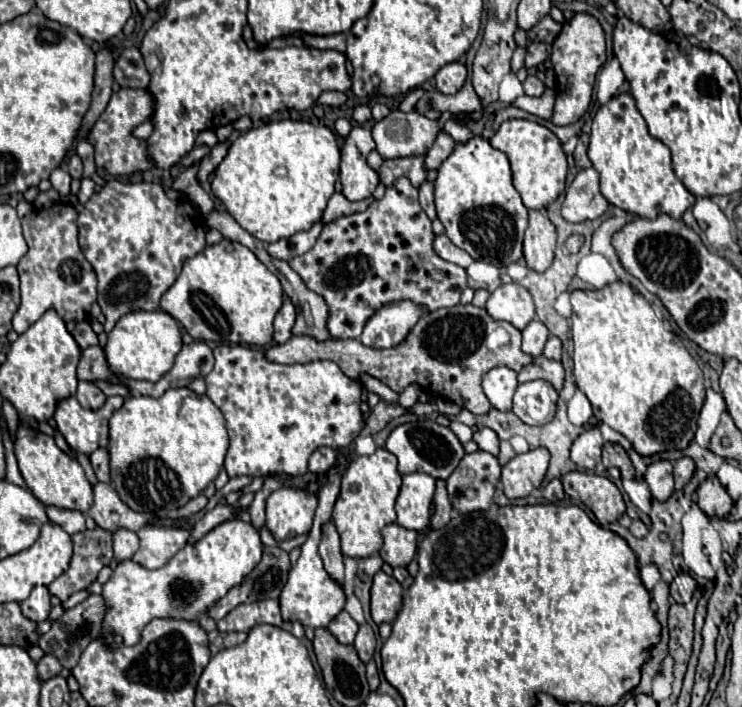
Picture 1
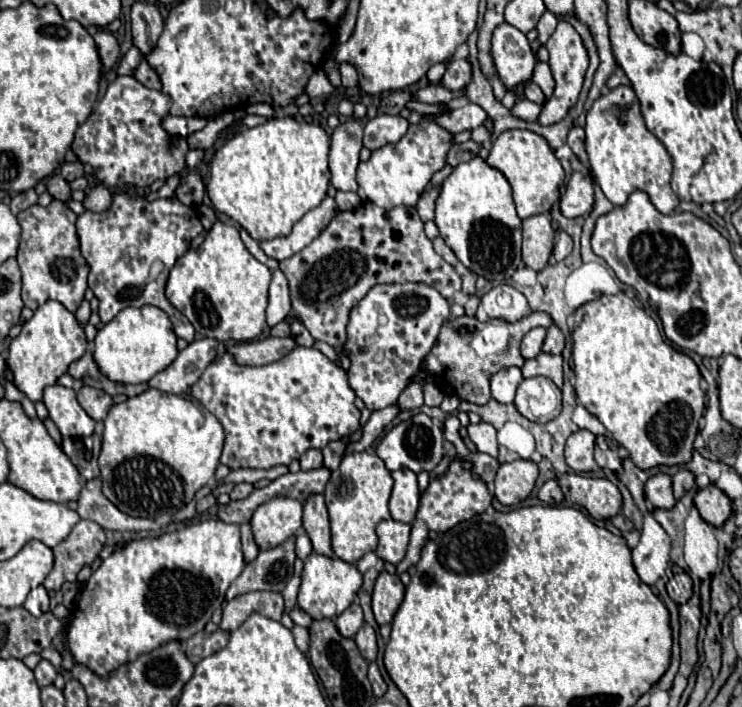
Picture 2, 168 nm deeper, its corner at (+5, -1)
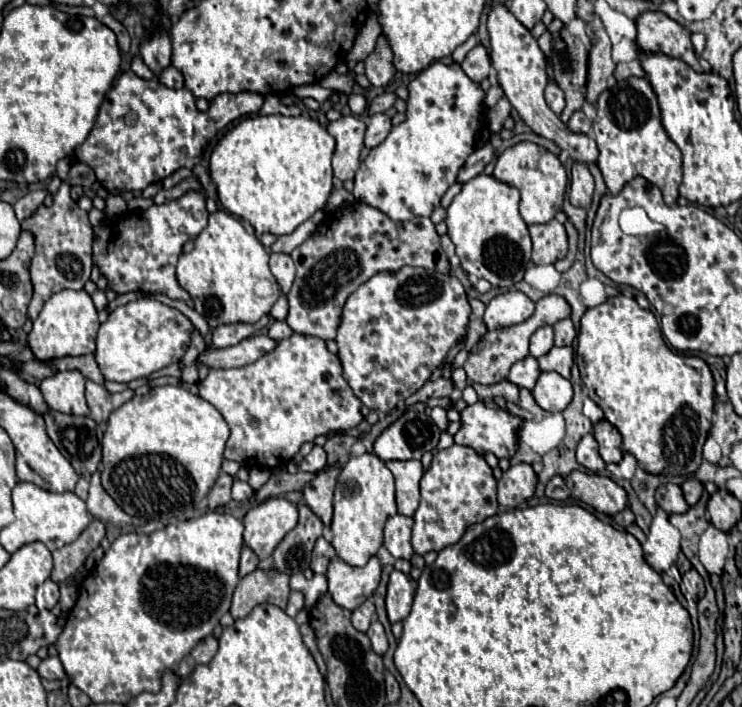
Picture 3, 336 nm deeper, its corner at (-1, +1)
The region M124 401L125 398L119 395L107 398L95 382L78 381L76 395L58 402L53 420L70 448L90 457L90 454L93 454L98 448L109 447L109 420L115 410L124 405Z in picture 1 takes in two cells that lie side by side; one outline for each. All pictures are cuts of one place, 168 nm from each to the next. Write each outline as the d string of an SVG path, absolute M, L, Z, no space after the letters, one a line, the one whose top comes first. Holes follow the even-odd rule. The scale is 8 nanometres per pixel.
M78 381L75 397L80 405L90 410L101 408L107 399L96 383L90 381Z
M75 396L60 400L53 420L72 450L90 457L98 448L109 447L109 420L125 398L109 396L97 410L84 408Z

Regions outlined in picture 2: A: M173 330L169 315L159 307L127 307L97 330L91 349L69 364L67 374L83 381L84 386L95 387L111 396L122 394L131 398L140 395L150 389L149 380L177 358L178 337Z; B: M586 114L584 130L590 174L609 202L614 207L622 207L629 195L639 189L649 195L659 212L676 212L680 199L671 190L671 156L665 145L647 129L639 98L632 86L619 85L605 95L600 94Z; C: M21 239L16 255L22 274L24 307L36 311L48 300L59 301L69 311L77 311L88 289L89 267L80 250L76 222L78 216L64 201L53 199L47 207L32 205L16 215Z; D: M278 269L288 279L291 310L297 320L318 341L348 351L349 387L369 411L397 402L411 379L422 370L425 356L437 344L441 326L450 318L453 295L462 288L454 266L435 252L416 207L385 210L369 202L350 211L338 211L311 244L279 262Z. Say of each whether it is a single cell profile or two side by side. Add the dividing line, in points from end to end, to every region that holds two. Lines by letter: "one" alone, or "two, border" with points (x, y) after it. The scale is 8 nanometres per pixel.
A: two, border (91, 349), (94, 363), (111, 380), (126, 383), (147, 382)
B: one
C: one
D: two, border (451, 301), (436, 288), (421, 281), (374, 284), (350, 309), (341, 348)

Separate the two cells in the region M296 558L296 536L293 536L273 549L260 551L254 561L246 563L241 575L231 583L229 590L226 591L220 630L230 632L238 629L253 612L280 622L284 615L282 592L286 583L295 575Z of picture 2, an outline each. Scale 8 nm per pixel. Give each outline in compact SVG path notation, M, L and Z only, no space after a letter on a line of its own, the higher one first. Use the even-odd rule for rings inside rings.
M296 536L289 537L273 549L260 551L257 558L246 563L241 575L231 583L225 601L250 591L283 592L286 583L295 575L296 558Z
M250 591L225 601L222 611L219 628L230 632L238 629L253 612L280 622L284 615L284 599L282 592Z

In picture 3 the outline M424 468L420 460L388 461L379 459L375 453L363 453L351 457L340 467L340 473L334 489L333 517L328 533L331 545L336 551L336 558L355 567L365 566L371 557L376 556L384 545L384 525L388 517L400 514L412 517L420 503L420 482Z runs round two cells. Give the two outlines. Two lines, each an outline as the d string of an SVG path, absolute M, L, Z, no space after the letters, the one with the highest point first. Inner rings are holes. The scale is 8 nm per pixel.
M375 453L351 457L340 467L334 489L333 517L328 533L336 558L355 567L365 566L384 545L384 525L388 517L398 514L395 477L386 462Z
M388 461L386 464L395 477L398 514L412 517L420 503L420 482L424 475L421 461Z

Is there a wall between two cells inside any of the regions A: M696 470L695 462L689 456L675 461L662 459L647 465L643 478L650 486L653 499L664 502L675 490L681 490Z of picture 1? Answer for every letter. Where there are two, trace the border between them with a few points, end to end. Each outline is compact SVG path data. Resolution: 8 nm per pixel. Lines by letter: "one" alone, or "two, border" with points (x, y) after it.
A: two, border (673, 461), (672, 479), (675, 489)

